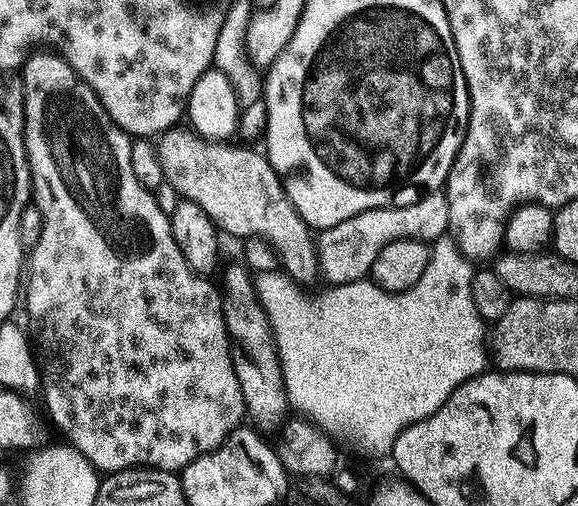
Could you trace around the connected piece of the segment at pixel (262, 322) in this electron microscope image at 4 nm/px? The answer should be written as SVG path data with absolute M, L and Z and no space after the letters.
M230 269L222 283L224 321L228 338L232 342L234 374L238 374L238 386L242 386L242 402L251 427L261 434L276 434L290 419L286 382L282 378L282 366L276 352L276 339L272 337L272 327L255 296L253 277L246 276L247 271L242 270Z

